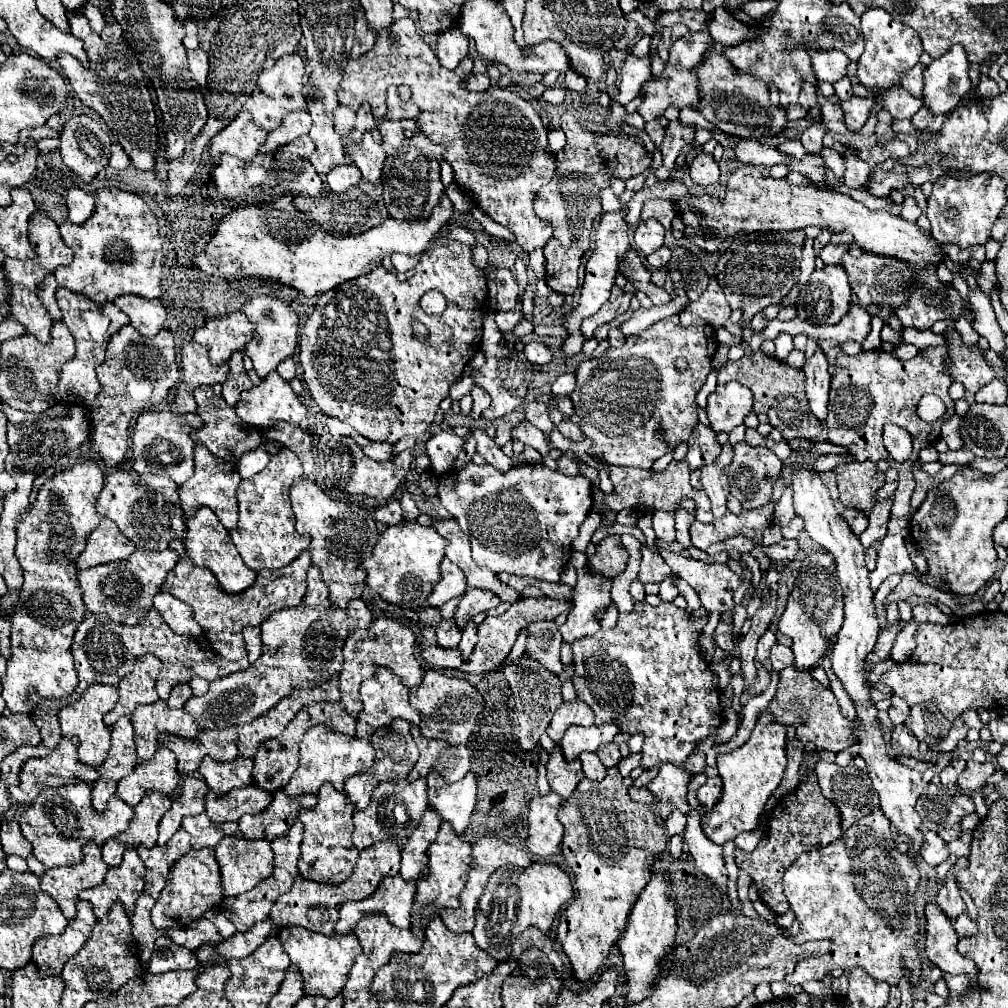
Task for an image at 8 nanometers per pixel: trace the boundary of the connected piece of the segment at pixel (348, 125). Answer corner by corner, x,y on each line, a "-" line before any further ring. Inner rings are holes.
338,105
336,109
336,119
334,119
334,129
342,135
342,137
348,137
348,133
352,131
354,127
354,119
356,119
356,113
344,105

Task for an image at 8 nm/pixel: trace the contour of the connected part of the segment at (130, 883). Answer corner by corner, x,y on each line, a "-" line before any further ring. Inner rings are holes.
134,847
126,849
122,865
118,865
116,869
108,869
104,885
98,885
96,889
80,891
80,899
92,905
96,919
102,919
116,901
122,903
124,913
130,917
134,913
136,899
142,893
144,873
146,867
138,859
136,849

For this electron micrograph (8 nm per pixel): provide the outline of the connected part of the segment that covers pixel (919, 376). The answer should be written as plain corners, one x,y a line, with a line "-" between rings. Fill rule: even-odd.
944,345
928,347
910,361
898,361
894,353
886,351
860,351
858,355
840,353
834,361
834,373
830,381
830,401
828,401
828,421
826,421
828,441
834,445
848,447
858,461
886,459
890,467
898,469
898,473
904,469
910,471
910,465
918,461
918,451
922,447
934,445
940,439
942,423
954,415
954,401
948,397
948,387
952,379
944,373
944,357
946,357
-
926,393
938,395
946,405
944,417
940,417
932,425
922,421
916,413
918,401
-
886,423
904,427
912,435
914,449
904,463
894,461
882,443
882,427

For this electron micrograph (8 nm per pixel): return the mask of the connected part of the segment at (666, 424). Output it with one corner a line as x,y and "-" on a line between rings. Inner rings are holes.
672,315
628,337
620,349
610,347
604,355
582,361
576,369
576,389
570,399
574,413
580,417
582,435
592,439
586,453
610,465
650,469
658,457
678,443
686,443
698,423
696,393
712,369
710,361
716,349
716,333
706,321
684,329
678,315
-
678,357
688,361
684,373
674,367
-
656,431
664,431
664,437
656,437

